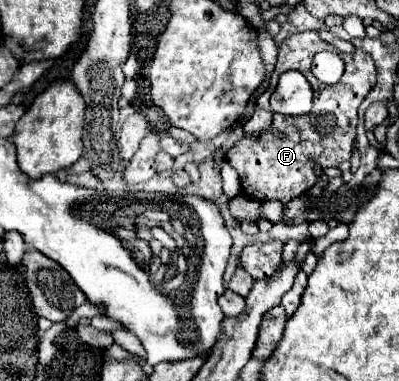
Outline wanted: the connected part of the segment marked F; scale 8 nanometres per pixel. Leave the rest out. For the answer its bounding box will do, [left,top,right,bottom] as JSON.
[225,31,377,205]

